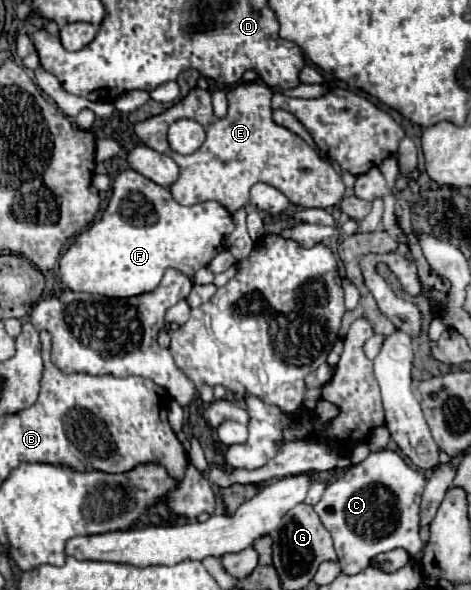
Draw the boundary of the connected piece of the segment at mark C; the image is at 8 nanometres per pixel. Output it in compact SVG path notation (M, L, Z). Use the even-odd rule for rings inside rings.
M391 450L369 454L367 460L351 466L341 478L327 486L313 508L335 542L343 574L359 574L371 566L377 554L395 548L407 550L409 558L415 560L423 548L419 538L419 502L423 486L425 476Z

